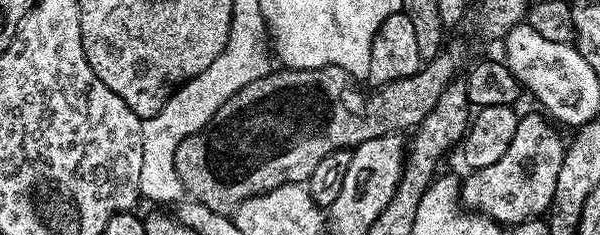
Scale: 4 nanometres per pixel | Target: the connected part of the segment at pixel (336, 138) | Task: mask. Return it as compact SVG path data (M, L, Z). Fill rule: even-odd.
M454 40L451 44L449 41L448 47L439 52L436 58L425 61L416 74L375 87L371 96L366 96L356 77L342 68L271 71L264 78L256 78L256 82L248 82L244 90L220 106L218 113L202 131L180 142L176 150L176 172L183 189L189 195L191 192L194 195L191 197L197 203L208 206L208 210L218 212L221 216L230 216L240 204L261 192L285 184L306 184L312 170L316 170L316 166L320 166L328 154L341 148L353 150L368 138L406 134L417 128L420 122L424 122L432 106L436 106L440 94L444 94L447 86L455 83L457 76L454 75L467 67L466 59L469 56L470 48L464 41Z

